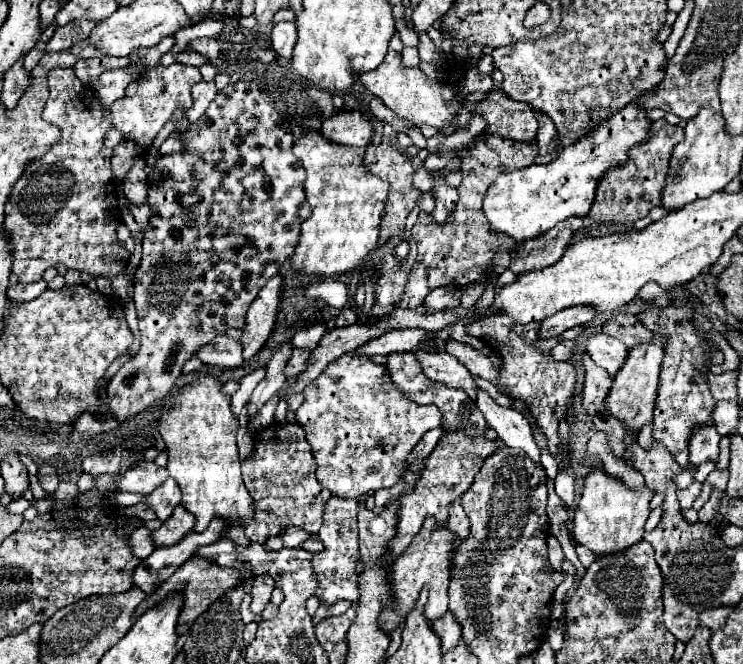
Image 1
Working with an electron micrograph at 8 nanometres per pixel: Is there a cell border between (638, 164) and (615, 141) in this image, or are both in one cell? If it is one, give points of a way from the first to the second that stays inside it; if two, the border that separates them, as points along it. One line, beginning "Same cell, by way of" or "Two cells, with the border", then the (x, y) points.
Two cells, with the border (607, 172), (609, 170), (612, 170), (612, 167), (624, 166), (629, 161), (630, 151), (632, 150), (632, 147), (643, 145), (648, 140), (648, 135)

